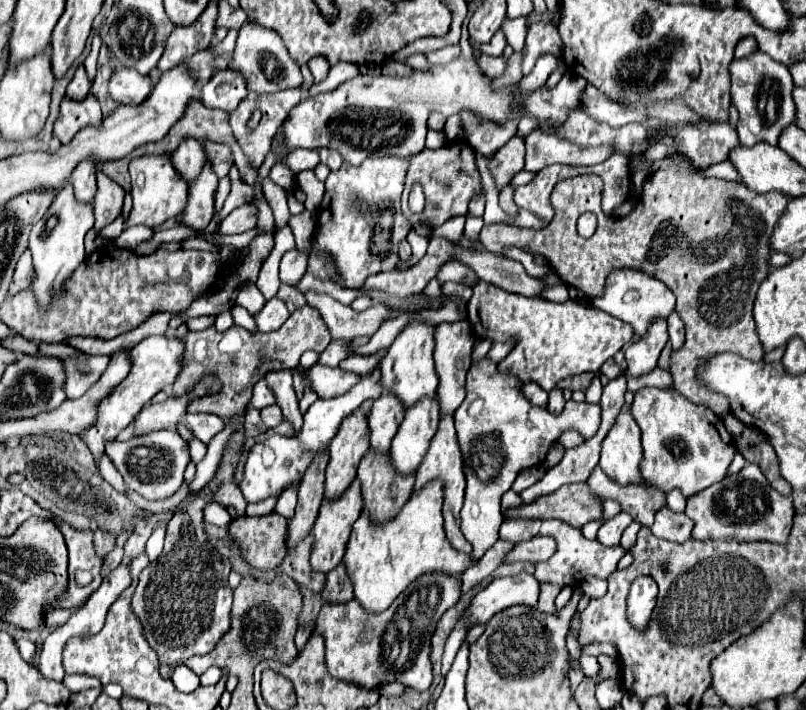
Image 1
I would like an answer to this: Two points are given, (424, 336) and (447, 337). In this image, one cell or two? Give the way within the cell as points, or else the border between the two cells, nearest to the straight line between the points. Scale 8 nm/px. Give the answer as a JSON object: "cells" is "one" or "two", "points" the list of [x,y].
{"cells":"two","points":[[437,325],[437,331],[434,334],[434,360],[439,378],[437,395]]}

